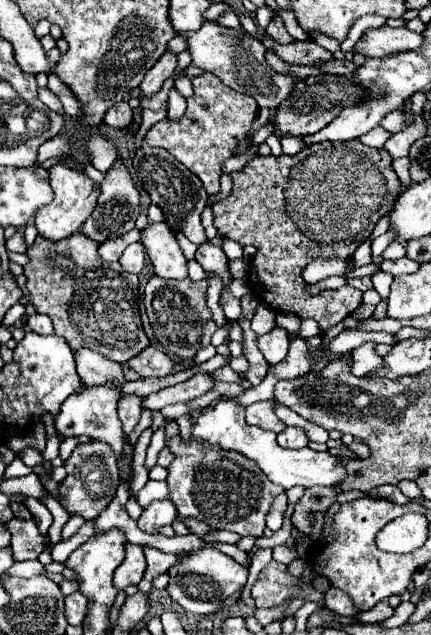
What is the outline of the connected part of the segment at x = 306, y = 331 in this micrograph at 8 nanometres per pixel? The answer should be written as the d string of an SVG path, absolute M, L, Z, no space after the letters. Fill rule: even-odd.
M304 319L304 321L300 321L300 331L298 331L296 335L302 337L302 339L308 339L308 337L316 337L316 335L320 335L318 323L316 323L314 319Z

